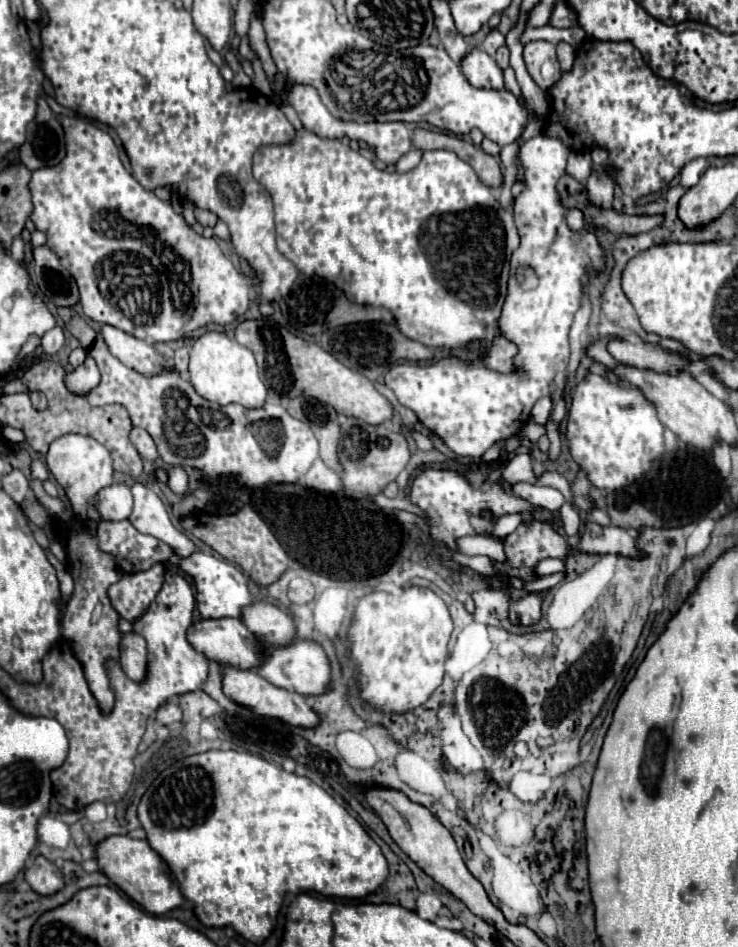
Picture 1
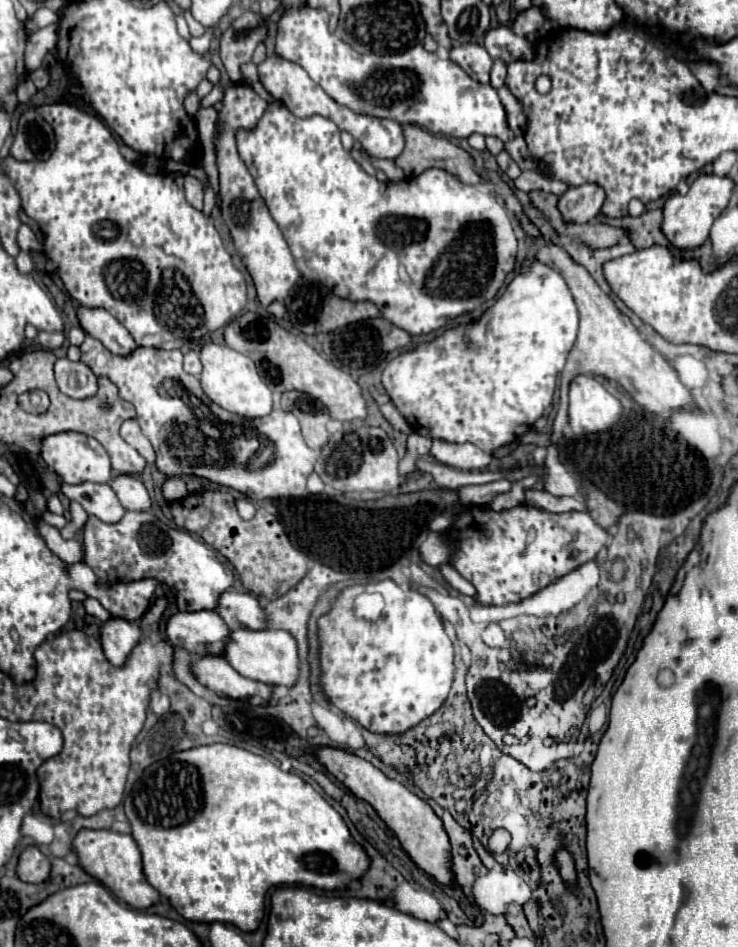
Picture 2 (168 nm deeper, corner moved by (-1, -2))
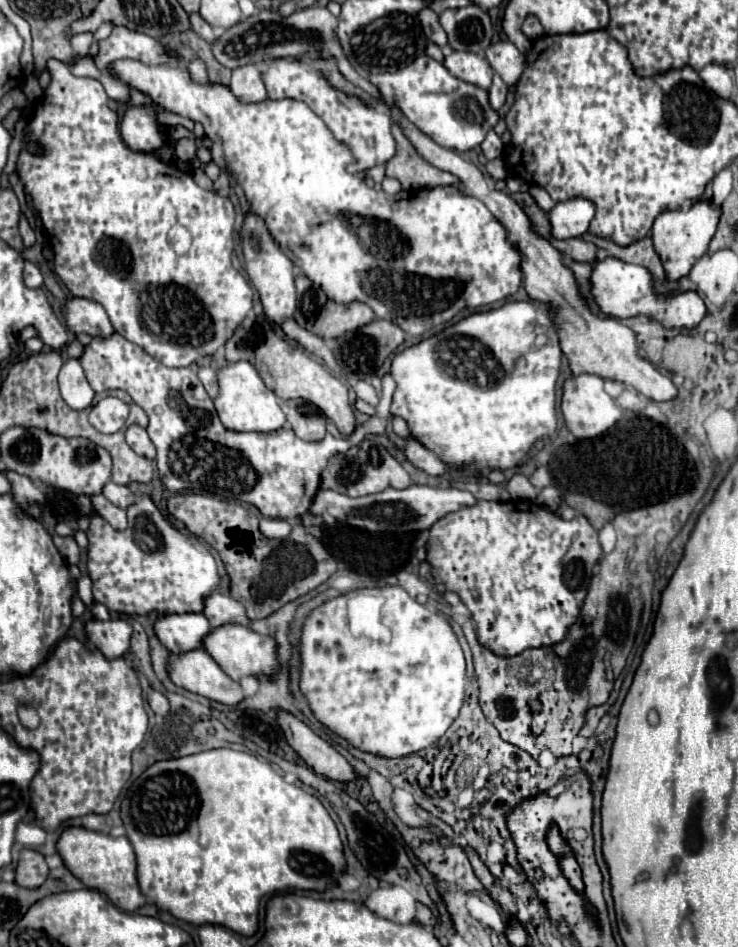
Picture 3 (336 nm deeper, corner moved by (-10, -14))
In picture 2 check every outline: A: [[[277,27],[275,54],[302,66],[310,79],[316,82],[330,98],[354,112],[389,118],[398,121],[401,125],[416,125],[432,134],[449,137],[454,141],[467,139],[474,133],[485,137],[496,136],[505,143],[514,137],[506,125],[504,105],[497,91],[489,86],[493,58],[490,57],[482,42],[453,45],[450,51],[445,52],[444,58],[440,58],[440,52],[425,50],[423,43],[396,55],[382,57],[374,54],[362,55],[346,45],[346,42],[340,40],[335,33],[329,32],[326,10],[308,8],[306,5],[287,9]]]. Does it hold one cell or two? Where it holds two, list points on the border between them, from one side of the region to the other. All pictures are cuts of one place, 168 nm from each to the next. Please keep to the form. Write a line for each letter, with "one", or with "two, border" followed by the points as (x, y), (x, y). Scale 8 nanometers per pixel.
A: two, border (445, 55), (455, 61), (473, 79), (488, 84)

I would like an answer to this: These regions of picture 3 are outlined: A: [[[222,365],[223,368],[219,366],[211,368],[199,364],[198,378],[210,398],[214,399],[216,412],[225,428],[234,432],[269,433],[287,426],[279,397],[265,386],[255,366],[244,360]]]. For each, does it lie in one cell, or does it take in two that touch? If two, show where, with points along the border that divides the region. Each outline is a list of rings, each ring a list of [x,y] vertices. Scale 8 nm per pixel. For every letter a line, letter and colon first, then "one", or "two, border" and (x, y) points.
A: two, border (216, 368), (217, 393), (214, 398)

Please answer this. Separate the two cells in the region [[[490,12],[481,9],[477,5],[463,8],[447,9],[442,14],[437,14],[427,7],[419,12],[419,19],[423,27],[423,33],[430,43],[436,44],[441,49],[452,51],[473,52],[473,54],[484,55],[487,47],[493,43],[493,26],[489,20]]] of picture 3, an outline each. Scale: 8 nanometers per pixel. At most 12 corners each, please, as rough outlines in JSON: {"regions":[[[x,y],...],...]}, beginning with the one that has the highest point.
{"regions":[[[447,9],[439,22],[449,50],[484,55],[493,43],[490,12]],[[427,7],[419,12],[423,33],[430,43],[447,49],[448,36],[440,14]]]}

